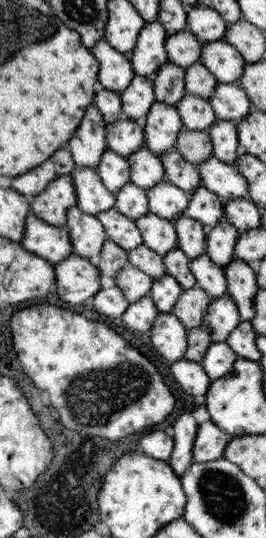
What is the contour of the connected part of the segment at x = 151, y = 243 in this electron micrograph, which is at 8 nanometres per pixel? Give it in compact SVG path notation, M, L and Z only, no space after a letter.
M148 212L140 218L136 218L134 225L140 233L144 246L161 257L172 248L177 248L176 233L171 221Z

